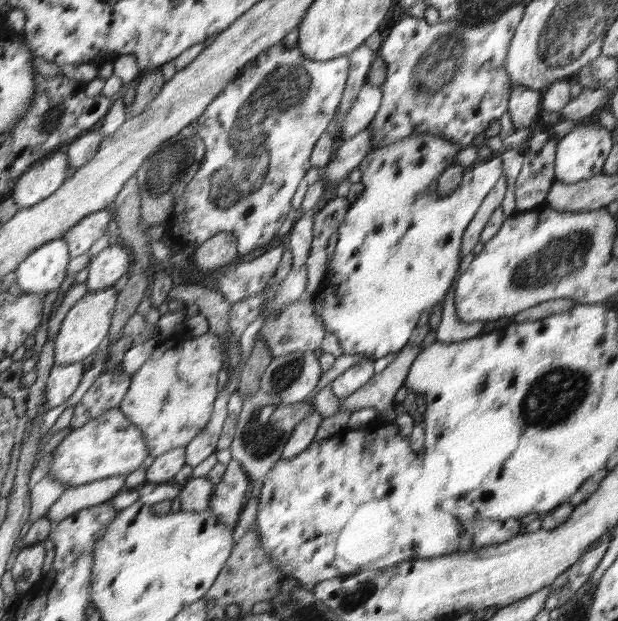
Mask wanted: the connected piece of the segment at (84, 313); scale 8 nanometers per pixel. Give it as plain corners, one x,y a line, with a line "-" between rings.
115,287
88,292
68,312
56,338
56,365
81,362
101,348
101,344
109,336
115,320
114,314
118,307
119,292

